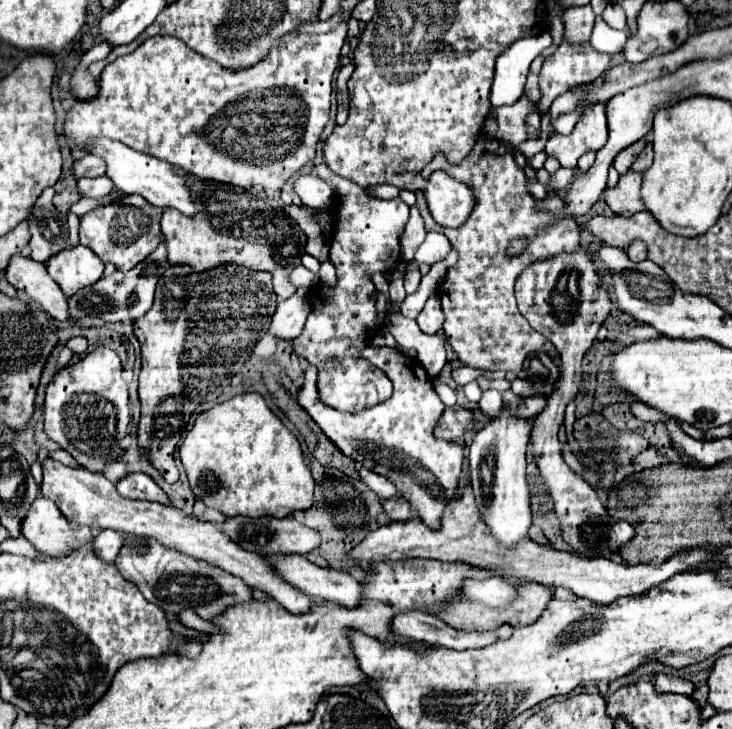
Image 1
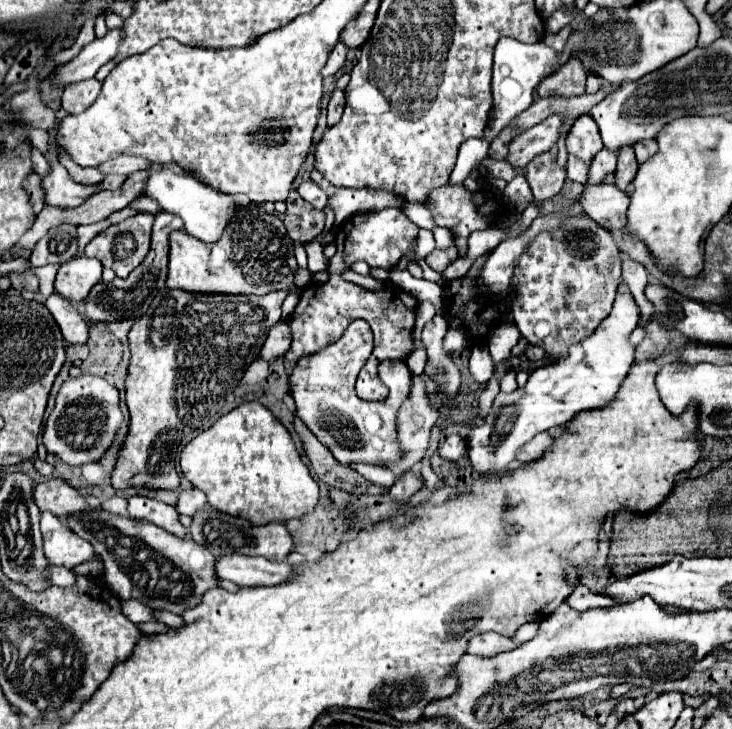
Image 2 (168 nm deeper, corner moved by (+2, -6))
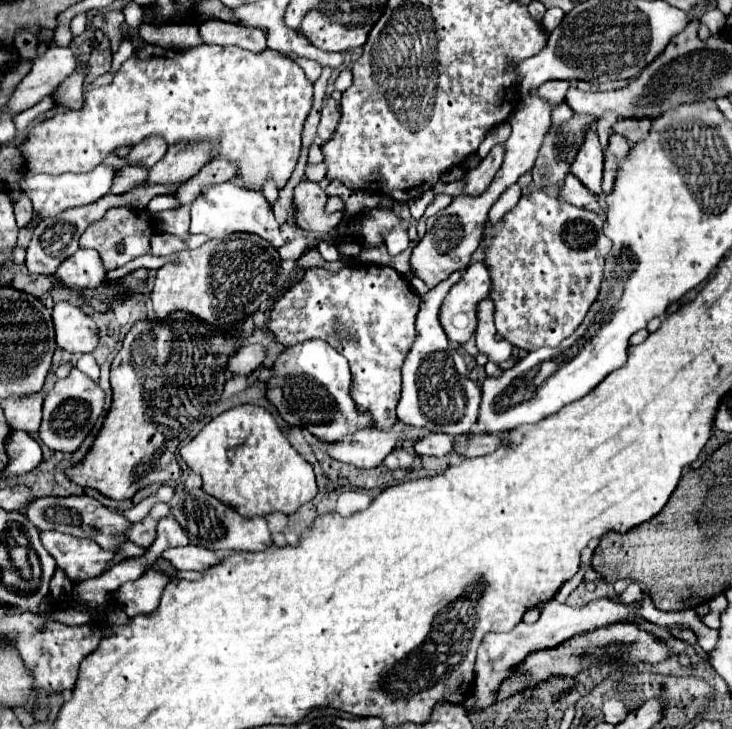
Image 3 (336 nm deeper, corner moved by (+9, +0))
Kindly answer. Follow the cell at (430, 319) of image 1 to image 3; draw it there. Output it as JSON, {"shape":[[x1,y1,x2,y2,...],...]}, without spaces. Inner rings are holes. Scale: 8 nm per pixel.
{"shape":[[453,272,447,280,443,280,423,296,421,310,415,322,417,336,403,364,403,392,397,404,397,416,403,422,427,428,429,432,443,432,451,436,471,432,477,420,477,410,481,402,481,390,477,388,477,384,473,384,467,378,467,366,463,358,457,352,439,354,449,350,445,330,441,328,441,322,439,322,439,308,441,308,443,296,459,282,461,276,463,272]]}

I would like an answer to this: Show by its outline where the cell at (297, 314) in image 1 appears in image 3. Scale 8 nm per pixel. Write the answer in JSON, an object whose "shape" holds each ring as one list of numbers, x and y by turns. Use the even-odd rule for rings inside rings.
{"shape":[[251,344,251,346,243,346,237,350,237,354,231,358,229,362,229,370,233,374,249,374,253,370,257,370,263,360,265,360,265,348,261,344]]}

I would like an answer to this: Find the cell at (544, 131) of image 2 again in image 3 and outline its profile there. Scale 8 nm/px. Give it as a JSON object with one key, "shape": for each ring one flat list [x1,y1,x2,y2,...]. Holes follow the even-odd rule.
{"shape":[[505,144,493,146,489,156,485,160,481,160,481,164,477,168,467,172,467,176,465,176,467,184,465,184,463,194,481,194,491,184,497,170,501,168,503,156,505,156]]}

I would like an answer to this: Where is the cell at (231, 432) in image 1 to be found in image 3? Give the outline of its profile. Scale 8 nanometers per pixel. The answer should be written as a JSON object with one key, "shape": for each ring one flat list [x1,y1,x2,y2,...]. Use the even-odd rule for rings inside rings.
{"shape":[[241,404,215,416,191,442,179,448,179,454,189,466,189,470,203,478,203,490,207,494,235,508,245,518,267,516,271,512,293,514,299,506,313,500,317,494,317,484,311,464,299,456,299,452,289,444,289,440,279,430,271,412,267,412,261,406]]}

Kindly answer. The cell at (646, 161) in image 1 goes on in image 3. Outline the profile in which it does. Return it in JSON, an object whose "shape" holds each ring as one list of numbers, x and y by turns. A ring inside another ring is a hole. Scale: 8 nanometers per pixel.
{"shape":[[623,118,623,120,619,120,619,122,613,126,613,132,621,134,623,138,627,138,629,144,637,144,639,140,643,140,643,138,649,134,649,128,651,128,651,122,649,122,647,118,643,118,643,120]]}

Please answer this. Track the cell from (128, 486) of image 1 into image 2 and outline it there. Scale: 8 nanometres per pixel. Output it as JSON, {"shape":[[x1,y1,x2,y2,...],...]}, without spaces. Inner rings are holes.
{"shape":[[132,496,128,500,128,514,132,518,148,520,148,522,164,528,166,532,172,532,174,536,184,538,188,534,188,530,178,522,178,512,174,510,174,506,168,506,160,500,152,500,152,498,144,498,144,496]]}

